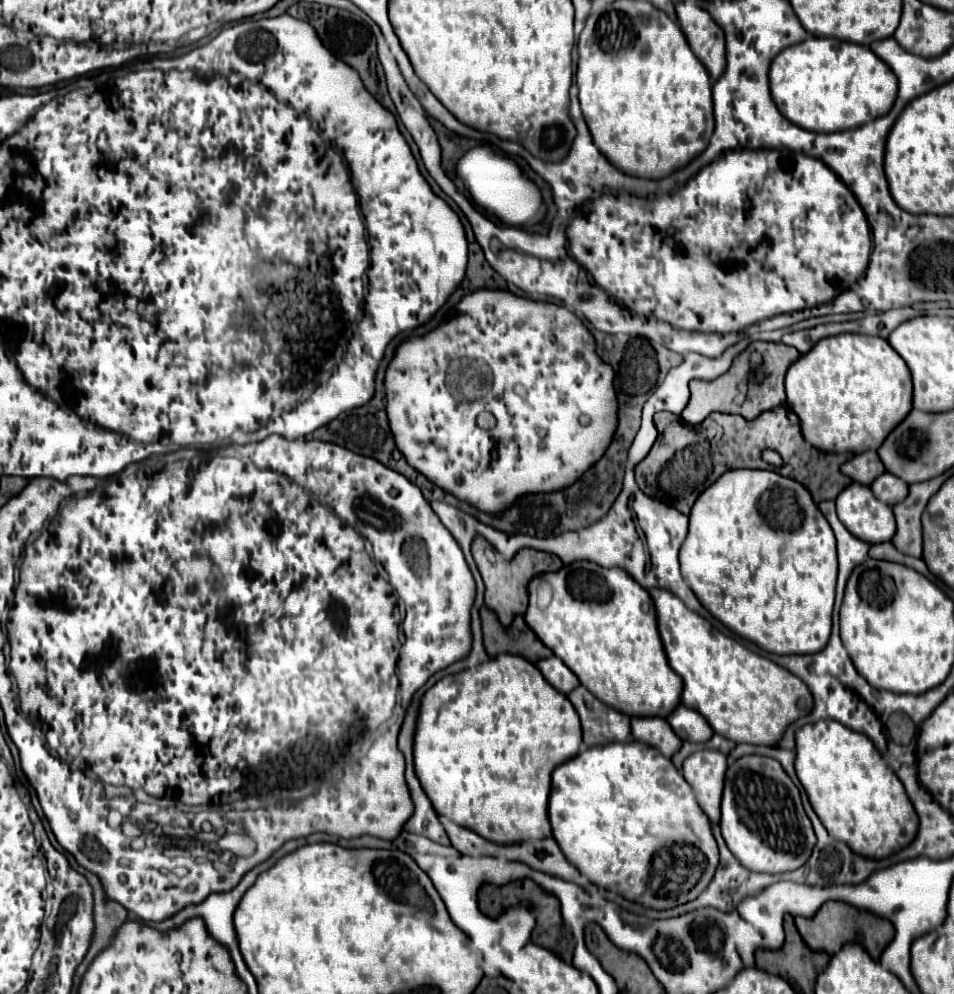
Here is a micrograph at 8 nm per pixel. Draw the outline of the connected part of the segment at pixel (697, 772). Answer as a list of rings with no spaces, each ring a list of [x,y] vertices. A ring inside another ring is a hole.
[[[709,749],[693,753],[683,763],[683,777],[691,785],[699,807],[713,823],[719,823],[721,819],[721,793],[725,769],[727,757],[719,751]]]

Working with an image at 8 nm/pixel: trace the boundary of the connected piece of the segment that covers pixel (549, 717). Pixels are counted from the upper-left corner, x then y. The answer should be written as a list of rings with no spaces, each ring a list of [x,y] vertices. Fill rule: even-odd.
[[[497,655],[493,659],[489,659],[483,665],[477,665],[473,669],[465,669],[457,675],[449,675],[445,679],[441,679],[435,687],[431,687],[423,701],[421,701],[421,713],[419,713],[419,721],[417,721],[417,733],[415,733],[415,747],[413,747],[413,755],[415,755],[415,773],[421,781],[423,791],[427,793],[427,797],[431,799],[435,811],[443,817],[449,817],[451,821],[455,821],[461,827],[469,827],[473,833],[485,837],[487,841],[497,841],[497,843],[509,843],[513,845],[513,841],[525,841],[525,839],[541,839],[541,837],[551,837],[551,823],[549,823],[549,815],[547,815],[547,801],[549,801],[549,783],[551,783],[551,773],[557,765],[573,759],[579,749],[581,749],[583,737],[581,737],[581,725],[579,725],[579,717],[577,711],[573,709],[571,701],[559,693],[557,689],[553,689],[545,677],[541,675],[541,671],[525,661],[523,657],[517,655]]]

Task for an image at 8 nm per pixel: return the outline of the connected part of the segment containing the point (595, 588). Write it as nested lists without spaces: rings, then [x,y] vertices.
[[[589,561],[565,565],[557,573],[545,573],[529,585],[527,625],[537,637],[579,677],[599,701],[629,717],[667,717],[681,701],[681,677],[669,669],[665,649],[657,631],[657,613],[651,595],[621,569],[603,569]]]

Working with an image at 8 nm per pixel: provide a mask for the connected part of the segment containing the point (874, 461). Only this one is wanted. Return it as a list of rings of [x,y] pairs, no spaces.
[[[865,451],[861,455],[855,455],[851,461],[843,463],[841,473],[851,477],[857,483],[869,487],[875,481],[875,477],[885,473],[885,467],[881,465],[881,459],[877,457],[875,451]]]

